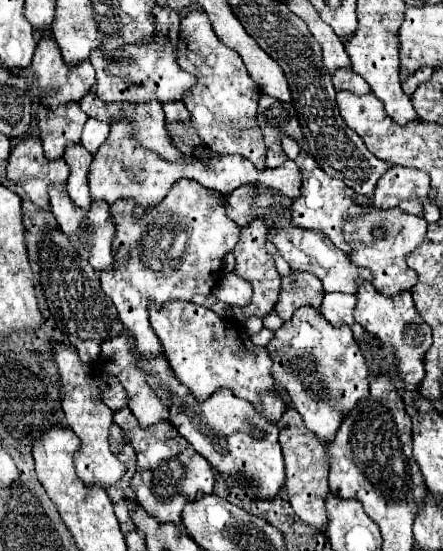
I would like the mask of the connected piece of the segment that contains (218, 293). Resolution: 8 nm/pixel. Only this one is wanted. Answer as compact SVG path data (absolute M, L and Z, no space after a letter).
M227 273L221 283L213 289L213 295L223 301L223 303L231 303L231 305L247 305L251 301L251 285L241 279L235 277L233 273Z

